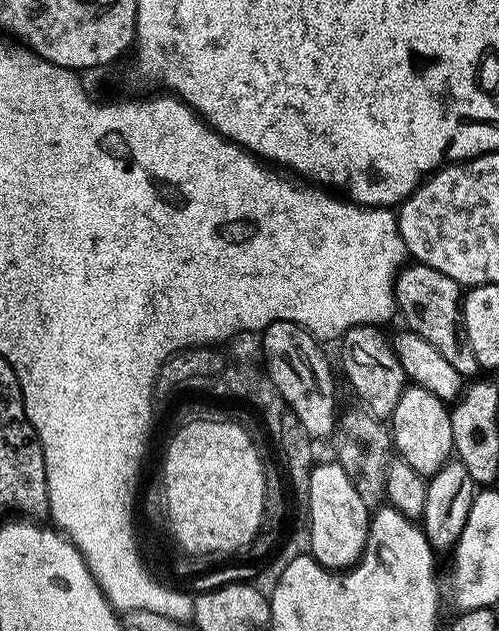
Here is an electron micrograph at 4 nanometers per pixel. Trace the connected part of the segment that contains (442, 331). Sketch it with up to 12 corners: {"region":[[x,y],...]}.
{"region":[[410,263],[398,313],[463,379],[479,376],[462,325],[463,286]]}

